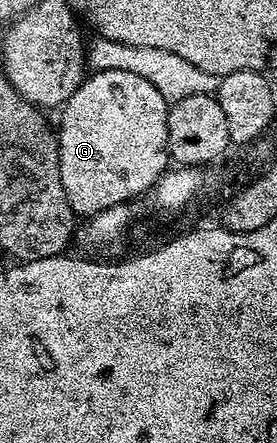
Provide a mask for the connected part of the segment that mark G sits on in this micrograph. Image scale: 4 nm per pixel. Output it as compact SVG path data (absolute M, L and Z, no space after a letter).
M109 69L96 71L84 78L82 85L63 104L59 127L57 123L61 185L65 185L65 197L69 197L69 205L76 216L90 217L113 205L138 200L138 195L146 196L150 192L169 167L168 106L165 97L161 97L161 93L157 93L157 89L153 89L145 77L137 77L134 73Z

